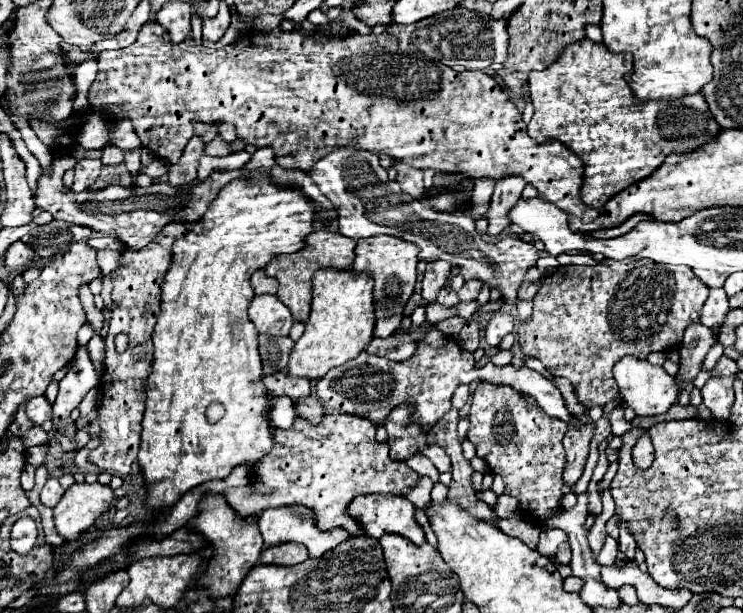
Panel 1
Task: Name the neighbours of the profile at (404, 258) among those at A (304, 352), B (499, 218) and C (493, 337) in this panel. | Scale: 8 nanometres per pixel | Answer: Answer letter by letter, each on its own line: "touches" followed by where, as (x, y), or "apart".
A: touches (372, 294)
B: apart
C: apart

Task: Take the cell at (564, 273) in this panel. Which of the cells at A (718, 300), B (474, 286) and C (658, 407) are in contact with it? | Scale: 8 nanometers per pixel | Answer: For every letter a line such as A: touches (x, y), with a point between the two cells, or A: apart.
A: touches (705, 300)
B: apart
C: touches (617, 362)

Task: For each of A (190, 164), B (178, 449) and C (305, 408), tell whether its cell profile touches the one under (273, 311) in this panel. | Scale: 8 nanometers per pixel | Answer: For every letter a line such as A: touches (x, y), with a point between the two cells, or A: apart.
A: apart
B: touches (249, 318)
C: apart

